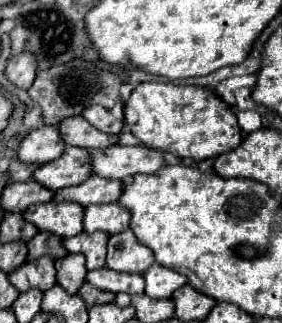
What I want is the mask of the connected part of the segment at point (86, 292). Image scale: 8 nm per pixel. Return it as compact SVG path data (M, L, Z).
M88 281L80 287L78 293L80 293L80 297L84 297L84 301L88 303L88 307L92 307L92 305L102 305L102 303L112 303L114 297L116 297L116 293L98 291L98 289L92 287Z

